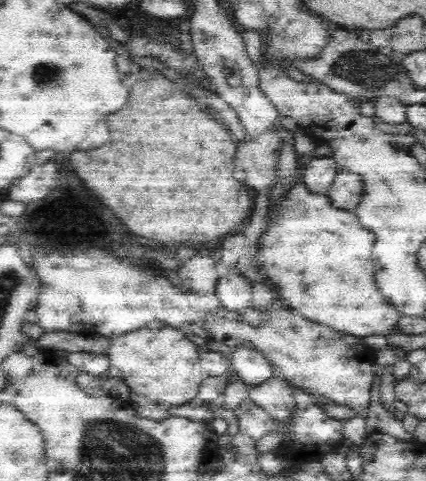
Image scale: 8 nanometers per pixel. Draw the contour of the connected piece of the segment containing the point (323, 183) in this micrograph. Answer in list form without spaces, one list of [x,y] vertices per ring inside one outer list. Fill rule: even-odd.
[[[314,157],[302,166],[301,182],[310,192],[327,194],[327,190],[338,172],[339,170],[331,158]]]

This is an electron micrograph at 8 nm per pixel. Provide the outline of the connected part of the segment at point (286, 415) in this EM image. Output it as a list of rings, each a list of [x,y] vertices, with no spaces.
[[[272,376],[268,382],[260,386],[252,386],[248,395],[254,400],[254,404],[268,412],[272,420],[292,422],[294,393],[290,385],[279,376]]]

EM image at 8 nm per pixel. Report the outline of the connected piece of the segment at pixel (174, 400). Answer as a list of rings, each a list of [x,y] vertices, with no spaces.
[[[158,321],[107,340],[106,348],[112,372],[126,380],[130,392],[169,407],[196,398],[203,381],[202,352],[185,331]]]

